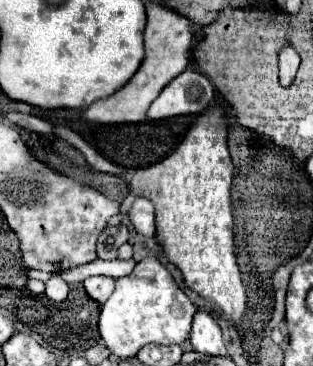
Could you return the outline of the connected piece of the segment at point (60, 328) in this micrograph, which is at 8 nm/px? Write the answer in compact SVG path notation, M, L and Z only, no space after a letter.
M77 284L71 292L69 298L57 304L57 310L47 310L47 314L39 316L37 320L27 320L27 326L31 332L37 332L49 346L57 350L87 350L95 342L99 342L99 306L95 304L93 298L87 296L81 284Z

